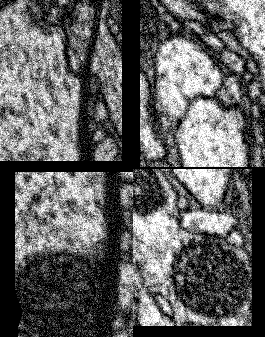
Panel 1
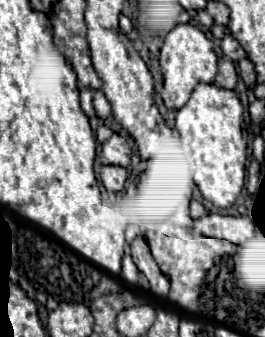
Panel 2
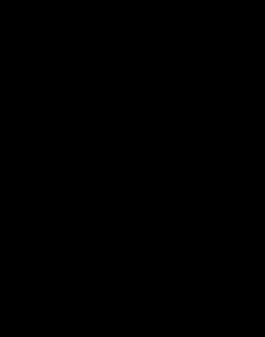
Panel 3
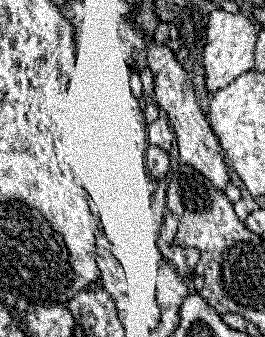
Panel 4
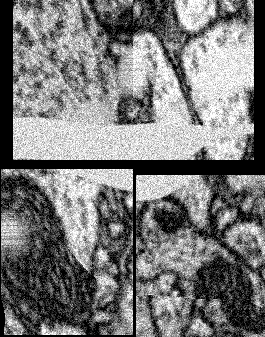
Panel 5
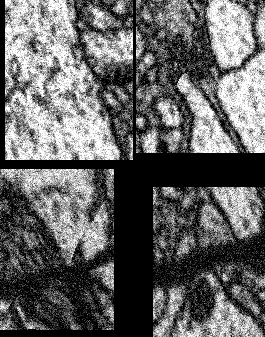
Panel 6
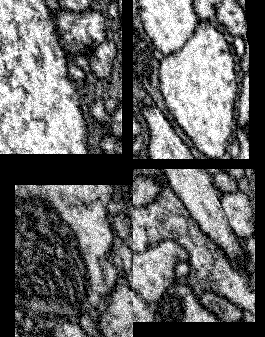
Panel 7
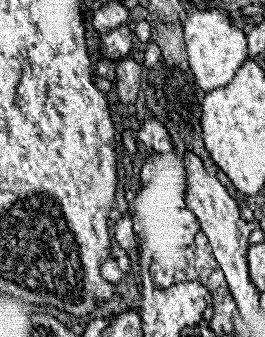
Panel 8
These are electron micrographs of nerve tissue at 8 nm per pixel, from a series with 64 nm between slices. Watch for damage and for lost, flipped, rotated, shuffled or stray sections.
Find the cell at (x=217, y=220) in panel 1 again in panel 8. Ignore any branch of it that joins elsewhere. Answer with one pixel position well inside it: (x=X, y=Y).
(x=260, y=258)

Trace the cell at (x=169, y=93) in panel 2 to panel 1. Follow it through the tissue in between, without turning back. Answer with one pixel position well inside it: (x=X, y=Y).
(x=185, y=70)

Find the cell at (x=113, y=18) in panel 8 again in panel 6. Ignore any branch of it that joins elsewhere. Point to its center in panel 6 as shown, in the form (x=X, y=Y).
(x=97, y=17)

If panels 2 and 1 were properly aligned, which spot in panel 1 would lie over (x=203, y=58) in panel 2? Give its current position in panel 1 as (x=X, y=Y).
(x=206, y=68)

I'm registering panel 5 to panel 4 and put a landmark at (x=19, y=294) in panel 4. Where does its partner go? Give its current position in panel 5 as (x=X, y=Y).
(x=34, y=310)

